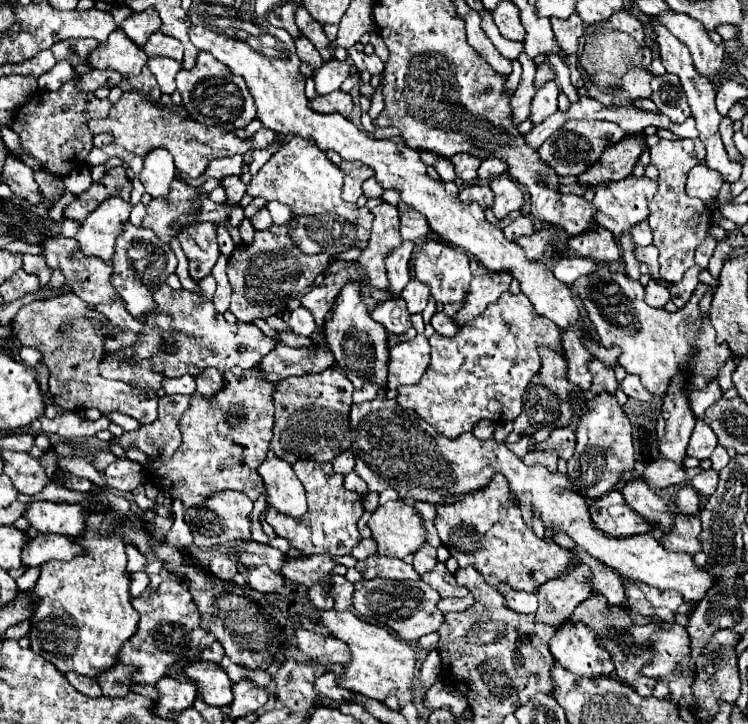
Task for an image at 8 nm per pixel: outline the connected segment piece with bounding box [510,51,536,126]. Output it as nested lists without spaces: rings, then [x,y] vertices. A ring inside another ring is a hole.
[[[524,51],[518,56],[517,60],[522,65],[522,75],[520,86],[516,88],[516,92],[510,98],[510,106],[512,106],[512,124],[518,126],[520,122],[524,122],[530,116],[530,102],[536,94],[534,88],[534,76],[536,73],[536,65]]]

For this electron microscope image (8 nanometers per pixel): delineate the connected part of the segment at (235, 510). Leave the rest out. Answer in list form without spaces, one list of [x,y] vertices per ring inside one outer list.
[[[218,492],[212,500],[200,504],[200,508],[186,510],[186,524],[192,530],[194,544],[198,548],[216,548],[230,540],[250,540],[250,514],[252,514],[252,500],[242,492]]]

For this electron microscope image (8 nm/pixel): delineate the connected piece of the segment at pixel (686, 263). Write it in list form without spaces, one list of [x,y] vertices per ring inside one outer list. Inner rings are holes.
[[[698,138],[696,140],[660,140],[656,146],[650,146],[650,162],[658,168],[658,192],[654,194],[652,202],[648,204],[648,208],[650,208],[648,224],[654,234],[654,246],[660,250],[660,276],[670,284],[680,282],[682,274],[694,264],[694,250],[698,244],[704,242],[704,238],[710,230],[710,224],[712,224],[712,210],[708,206],[704,206],[702,200],[690,198],[684,192],[688,172],[702,160],[704,160],[704,144],[700,144]]]

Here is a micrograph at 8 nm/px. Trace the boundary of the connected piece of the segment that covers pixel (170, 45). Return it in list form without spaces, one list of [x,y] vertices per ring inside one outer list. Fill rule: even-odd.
[[[154,32],[146,46],[144,52],[148,56],[166,56],[166,58],[174,58],[176,62],[182,62],[182,54],[184,54],[184,46],[180,40],[176,40],[174,36],[168,36],[164,32]]]

